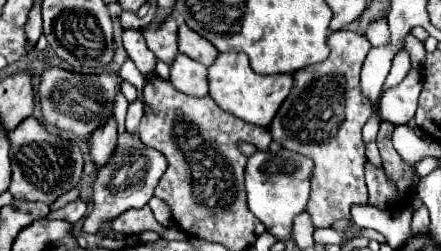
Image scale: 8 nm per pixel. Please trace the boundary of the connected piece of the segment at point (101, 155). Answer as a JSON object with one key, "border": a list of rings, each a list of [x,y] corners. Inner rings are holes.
{"border":[[[111,118],[107,124],[103,124],[97,132],[93,132],[91,142],[91,158],[95,162],[95,168],[101,168],[109,156],[113,156],[113,148],[117,148],[117,122]]]}

